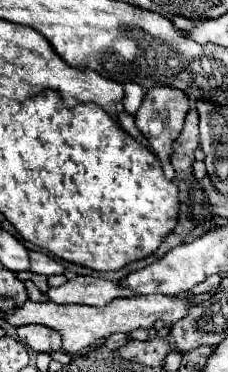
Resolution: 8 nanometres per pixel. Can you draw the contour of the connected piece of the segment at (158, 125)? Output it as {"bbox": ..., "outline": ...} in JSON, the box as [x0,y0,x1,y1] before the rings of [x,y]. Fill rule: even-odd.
{"bbox":[135,89,189,163],"outline":[[[163,89],[161,93],[155,95],[155,99],[151,101],[153,93],[149,91],[139,107],[139,111],[135,113],[135,123],[137,127],[141,129],[141,133],[147,137],[151,149],[155,151],[155,155],[159,157],[161,163],[167,163],[169,157],[171,157],[171,145],[173,141],[179,137],[181,129],[183,129],[183,121],[185,121],[185,115],[189,111],[189,99],[185,97],[185,93],[181,93],[179,89]]]}

